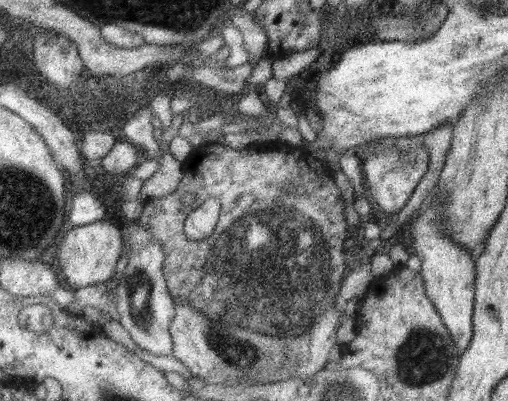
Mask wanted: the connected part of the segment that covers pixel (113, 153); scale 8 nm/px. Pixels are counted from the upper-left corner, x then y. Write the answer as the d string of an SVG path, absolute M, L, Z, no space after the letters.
M124 142L113 143L109 152L98 160L94 160L96 166L101 166L101 169L110 175L127 176L135 168L135 159L137 147Z

